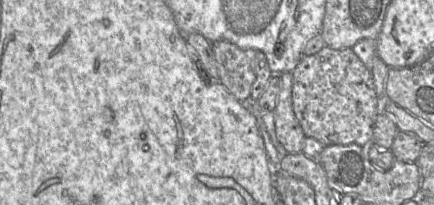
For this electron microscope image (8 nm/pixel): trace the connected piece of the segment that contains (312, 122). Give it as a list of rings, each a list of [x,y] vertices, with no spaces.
[[[327,45],[319,52],[303,56],[292,71],[292,106],[306,137],[312,137],[325,146],[372,143],[373,127],[380,112],[371,71],[364,65],[352,48],[333,49]]]

